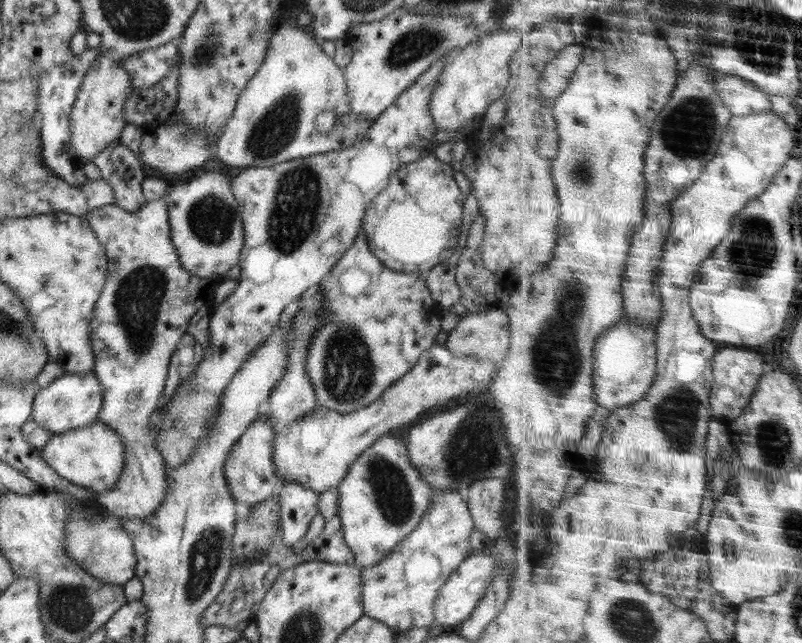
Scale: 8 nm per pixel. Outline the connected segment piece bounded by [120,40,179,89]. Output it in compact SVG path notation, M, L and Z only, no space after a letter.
M176 40L124 57L120 65L130 73L135 89L152 88L173 70L178 53L179 44Z

